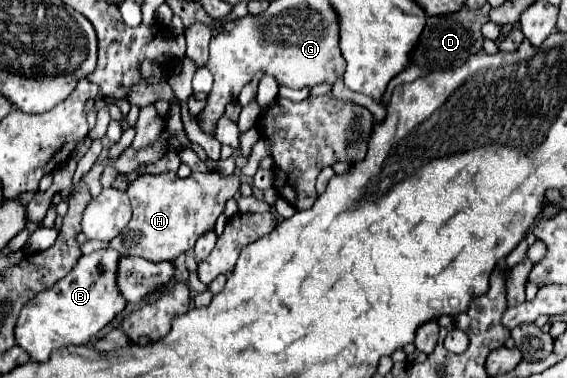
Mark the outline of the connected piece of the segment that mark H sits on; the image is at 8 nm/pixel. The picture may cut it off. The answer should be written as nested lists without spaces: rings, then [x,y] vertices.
[[[167,171],[167,173],[161,173],[161,175],[141,175],[127,189],[127,195],[129,195],[131,205],[133,205],[133,217],[131,217],[127,229],[123,229],[109,243],[109,247],[119,251],[119,255],[135,255],[135,257],[143,257],[143,259],[155,261],[155,263],[159,263],[159,261],[173,261],[181,253],[191,251],[195,247],[195,241],[207,229],[215,227],[217,217],[223,213],[225,201],[231,199],[237,191],[239,191],[239,177],[237,175],[221,177],[215,171],[191,173],[191,177],[187,177],[187,179],[181,179],[173,171]]]

